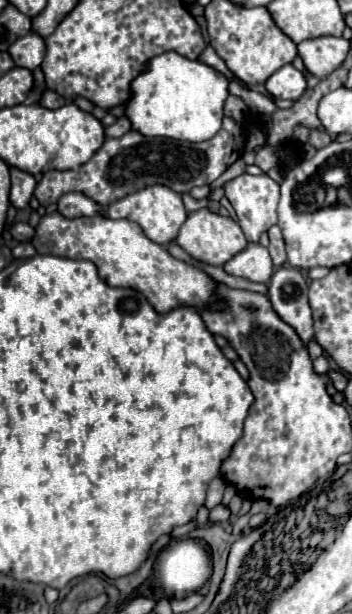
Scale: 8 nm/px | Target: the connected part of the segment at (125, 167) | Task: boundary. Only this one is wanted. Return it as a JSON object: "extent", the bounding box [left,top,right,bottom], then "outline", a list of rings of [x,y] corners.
{"extent":[35,118,243,208],"outline":[[[231,118],[223,120],[223,128],[217,132],[217,136],[201,144],[177,142],[169,138],[145,138],[139,132],[131,130],[121,138],[107,138],[105,144],[91,156],[91,160],[75,170],[45,172],[35,188],[35,198],[45,206],[49,202],[57,202],[67,192],[81,192],[87,198],[95,200],[99,206],[107,208],[127,194],[155,184],[183,194],[193,186],[211,184],[225,172],[227,166],[231,166],[241,156],[243,148],[239,150],[235,134],[243,134],[243,128],[237,126]]]}

